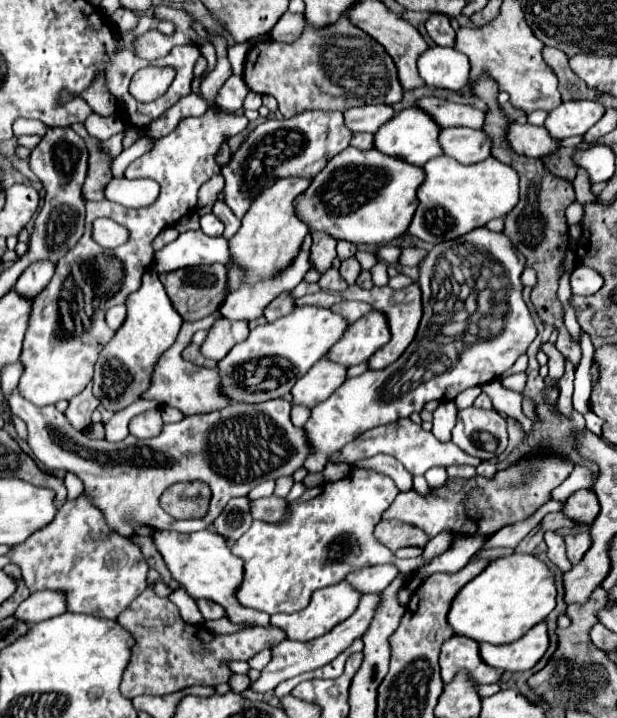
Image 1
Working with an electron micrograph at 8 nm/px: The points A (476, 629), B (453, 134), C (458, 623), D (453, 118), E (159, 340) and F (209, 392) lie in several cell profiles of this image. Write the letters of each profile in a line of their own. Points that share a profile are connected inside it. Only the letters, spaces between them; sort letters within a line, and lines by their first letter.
A C
B
D
E
F

